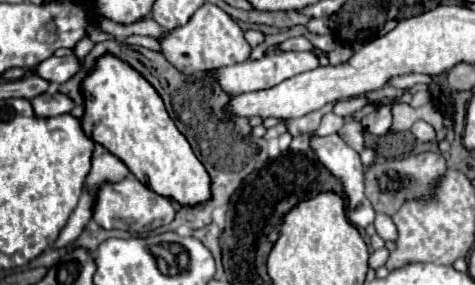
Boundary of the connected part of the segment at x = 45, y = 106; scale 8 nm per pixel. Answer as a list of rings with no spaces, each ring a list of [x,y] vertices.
[[[51,92],[51,94],[41,94],[31,100],[33,104],[33,114],[37,118],[49,118],[49,116],[59,116],[65,112],[71,112],[73,100],[61,92]]]

